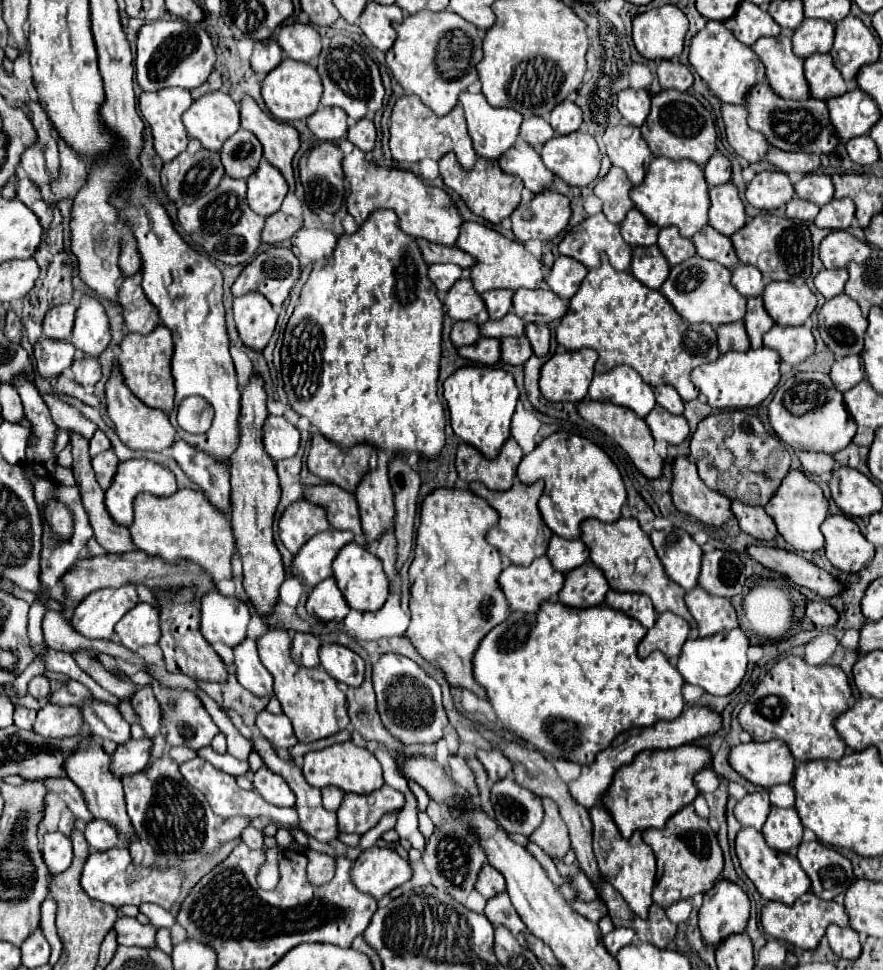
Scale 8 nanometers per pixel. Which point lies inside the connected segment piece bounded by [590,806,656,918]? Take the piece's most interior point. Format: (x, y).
(629, 865)

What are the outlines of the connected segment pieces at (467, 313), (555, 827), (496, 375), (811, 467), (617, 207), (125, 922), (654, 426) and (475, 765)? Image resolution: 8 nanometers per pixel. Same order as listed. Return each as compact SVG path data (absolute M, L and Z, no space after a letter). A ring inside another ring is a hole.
M460 278L446 296L448 316L452 320L470 320L484 324L488 320L488 310L482 296L474 290L470 278Z
M544 798L544 822L540 824L540 828L529 837L529 840L538 844L538 832L540 832L540 840L542 840L542 850L552 858L563 858L572 850L570 844L570 836L568 836L568 828L556 808L556 802L550 798Z
M470 364L458 368L444 382L444 400L450 410L450 424L454 434L478 448L484 456L494 458L504 440L510 436L510 418L518 402L518 388L510 372L484 364Z
M800 452L798 456L800 456L800 462L802 462L802 466L804 466L806 472L816 474L816 476L820 476L820 478L824 478L824 480L828 480L830 474L832 474L834 468L836 468L836 462L834 462L834 458L832 458L830 454Z
M612 166L610 172L594 186L594 194L602 200L602 212L608 216L610 222L620 224L628 214L628 210L634 208L628 196L630 190L632 190L632 182L616 166Z
M118 918L116 924L116 934L118 934L118 944L124 946L140 946L140 948L156 948L156 928L152 924L142 926L136 918Z
M656 406L644 420L650 426L654 440L666 440L668 444L680 444L690 434L690 428L684 416L670 414L668 410L660 406Z
M472 756L466 759L469 767L473 771L478 789L480 791L479 800L481 801L482 810L492 819L495 819L495 810L490 802L490 784L487 773L480 761Z

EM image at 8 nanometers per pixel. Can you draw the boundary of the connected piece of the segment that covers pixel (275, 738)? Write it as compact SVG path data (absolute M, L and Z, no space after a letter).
M264 710L264 712L260 712L256 726L278 750L288 750L298 742L294 728L290 726L288 716L284 716L284 714L276 716L276 714L270 714Z

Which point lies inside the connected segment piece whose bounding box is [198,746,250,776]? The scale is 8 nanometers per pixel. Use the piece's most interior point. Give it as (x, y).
(229, 764)

